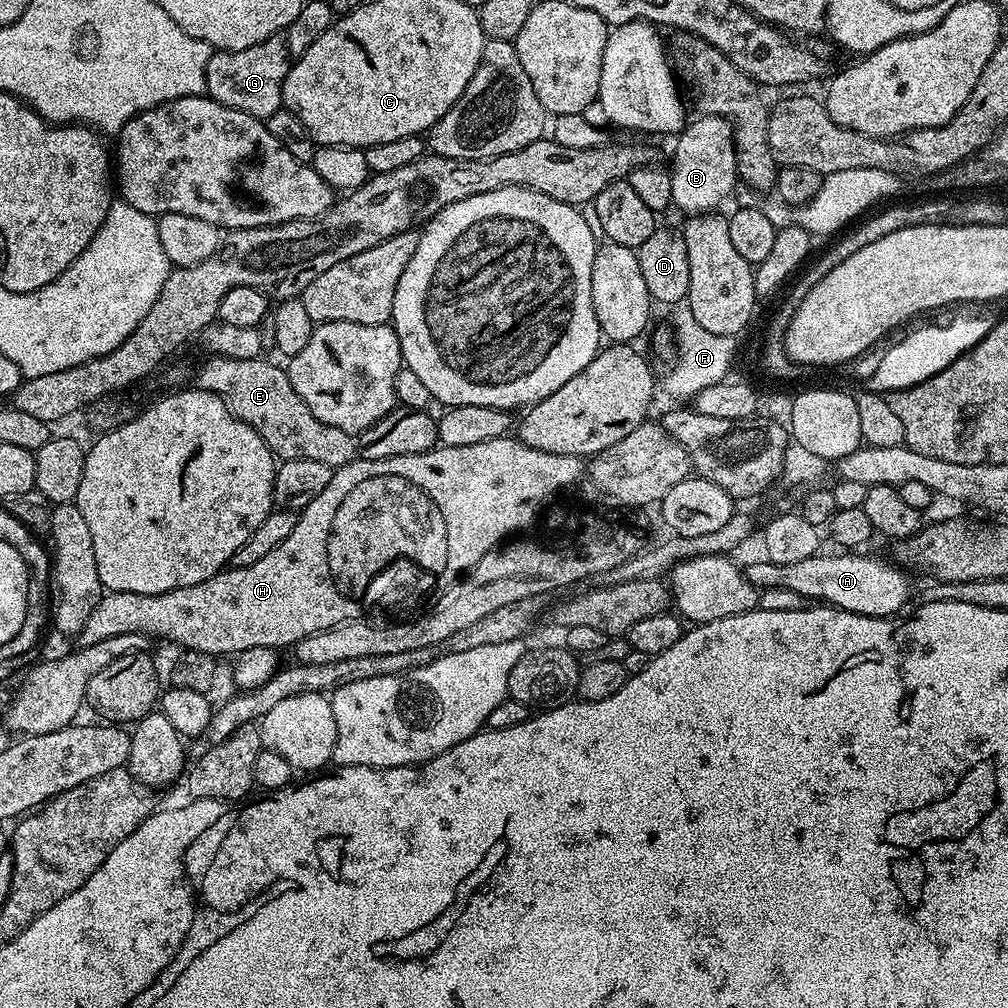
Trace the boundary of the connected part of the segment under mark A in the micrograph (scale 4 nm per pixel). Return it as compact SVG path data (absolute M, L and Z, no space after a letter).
M817 554L802 558L802 562L789 564L770 564L767 559L759 558L752 565L747 565L746 575L758 590L769 587L789 588L804 596L805 601L823 602L847 612L857 612L859 616L892 618L907 602L909 573L903 567L895 563L887 564L876 556L864 556L868 554L824 555Z

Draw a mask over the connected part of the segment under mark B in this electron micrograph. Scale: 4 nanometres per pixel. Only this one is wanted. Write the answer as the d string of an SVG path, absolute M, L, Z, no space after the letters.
M697 115L695 119L689 119L675 137L676 148L670 163L672 203L684 214L717 211L719 204L733 195L738 183L731 122L720 116Z

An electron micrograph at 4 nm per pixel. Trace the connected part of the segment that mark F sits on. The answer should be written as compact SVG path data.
M687 308L679 309L674 323L677 335L677 359L671 365L668 377L664 380L664 388L676 399L676 402L688 402L695 399L698 393L708 386L720 384L727 376L735 358L738 340L735 336L713 334L704 329L694 319L693 312Z

